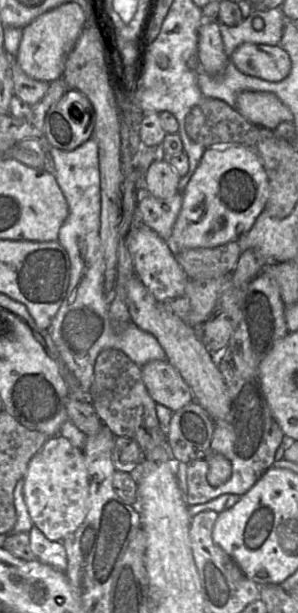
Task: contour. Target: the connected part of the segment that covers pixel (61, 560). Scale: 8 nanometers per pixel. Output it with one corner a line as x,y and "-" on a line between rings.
38,527
30,530
30,546
37,560
52,566
58,571
66,572
68,558
62,542
49,540

